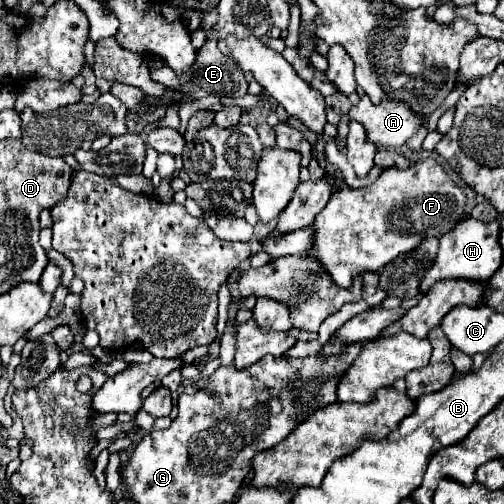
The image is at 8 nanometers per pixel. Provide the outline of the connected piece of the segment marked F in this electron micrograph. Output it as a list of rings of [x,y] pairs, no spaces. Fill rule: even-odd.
[[[427,158],[423,162],[411,164],[407,170],[387,168],[369,188],[355,190],[343,184],[337,192],[333,192],[327,206],[317,214],[313,222],[313,244],[309,256],[313,256],[325,272],[329,272],[333,284],[339,288],[349,288],[355,274],[363,272],[379,272],[385,264],[389,264],[395,256],[409,252],[419,246],[423,238],[437,236],[441,238],[449,232],[459,220],[465,218],[465,194],[453,180],[445,174],[445,170],[433,160]]]

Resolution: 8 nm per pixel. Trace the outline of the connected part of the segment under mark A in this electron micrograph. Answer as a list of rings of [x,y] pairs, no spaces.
[[[361,96],[359,104],[349,110],[349,118],[361,122],[367,138],[383,148],[403,146],[421,128],[421,112],[413,112],[409,104],[397,100],[373,104],[369,96]]]

